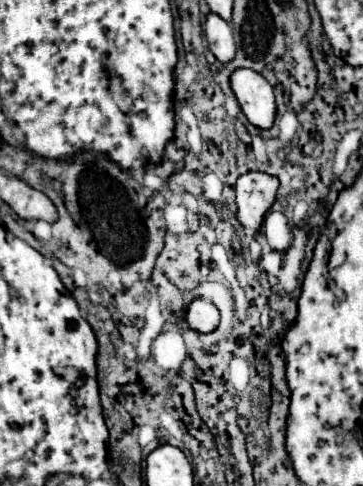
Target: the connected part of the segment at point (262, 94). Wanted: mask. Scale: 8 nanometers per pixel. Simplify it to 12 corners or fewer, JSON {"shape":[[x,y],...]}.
{"shape":[[249,69],[231,75],[231,89],[251,125],[273,127],[269,83]]}

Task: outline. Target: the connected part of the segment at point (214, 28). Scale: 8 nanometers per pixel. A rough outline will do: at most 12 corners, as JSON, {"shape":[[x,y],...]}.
{"shape":[[209,15],[205,37],[221,63],[235,57],[231,25]]}

